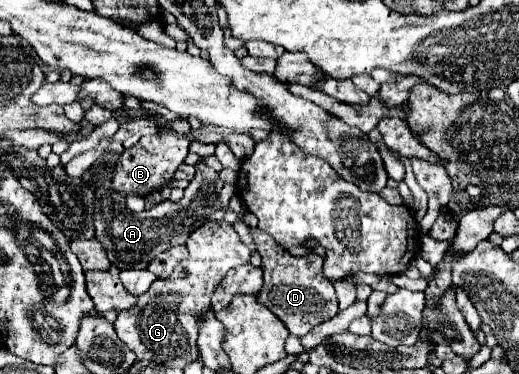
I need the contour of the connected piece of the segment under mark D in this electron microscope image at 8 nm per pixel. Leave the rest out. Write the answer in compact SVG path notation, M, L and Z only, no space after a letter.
M253 228L253 242L257 252L263 258L263 288L257 294L257 300L265 304L291 334L303 336L313 326L333 318L337 314L337 296L333 284L323 276L323 258L319 254L291 256L285 248L279 248L267 232Z

